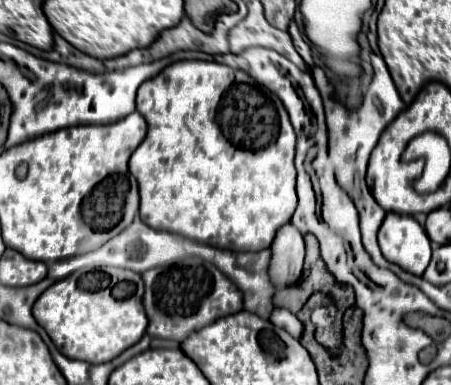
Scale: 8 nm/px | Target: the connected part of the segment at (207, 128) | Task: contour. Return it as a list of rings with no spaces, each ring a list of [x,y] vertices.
[[[178,61],[168,65],[164,71],[160,71],[156,77],[144,81],[138,89],[136,97],[136,109],[142,113],[142,117],[148,123],[148,137],[140,143],[136,153],[130,157],[130,173],[138,181],[140,189],[140,219],[150,225],[152,229],[168,231],[168,233],[178,233],[182,237],[206,243],[206,245],[218,245],[220,249],[224,247],[236,247],[234,251],[262,251],[268,249],[276,231],[286,225],[294,211],[296,211],[296,169],[294,169],[294,145],[296,145],[296,135],[292,129],[292,123],[288,119],[288,113],[282,105],[282,101],[258,85],[248,73],[236,71],[228,65],[220,65],[214,61]]]

